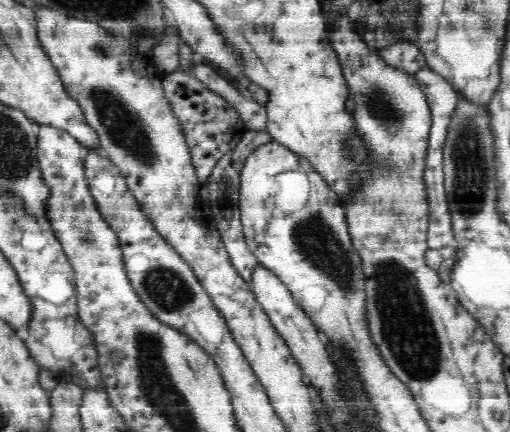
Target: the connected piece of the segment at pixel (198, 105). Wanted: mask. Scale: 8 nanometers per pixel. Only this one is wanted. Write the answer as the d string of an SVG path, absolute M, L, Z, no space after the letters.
M171 72L161 80L161 84L175 118L182 127L198 181L206 183L218 160L234 149L236 131L247 128L228 102L206 89L190 72Z

